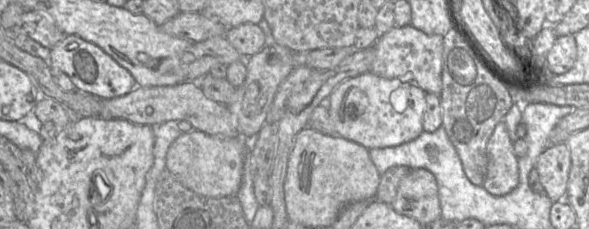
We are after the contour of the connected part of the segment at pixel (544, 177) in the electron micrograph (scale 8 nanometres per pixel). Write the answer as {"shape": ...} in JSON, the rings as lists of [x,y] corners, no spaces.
{"shape":[[[565,142],[548,146],[537,160],[535,168],[544,193],[553,203],[566,197],[570,166],[570,151]]]}

